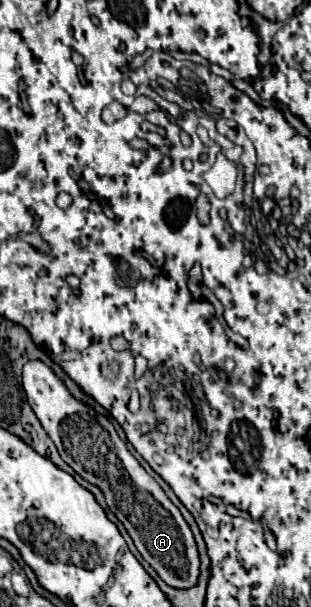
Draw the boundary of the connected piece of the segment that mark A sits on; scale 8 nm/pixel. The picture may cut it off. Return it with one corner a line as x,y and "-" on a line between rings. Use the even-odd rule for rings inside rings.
30,360
24,364
22,386
26,390
28,404
32,406
46,434
56,444
62,460
78,476
104,492
110,512
124,524
142,558
168,586
180,590
196,586
200,576
200,556
190,526
160,484
140,466
140,462
136,466
136,458
128,452
112,422
94,412
90,406
74,400
62,380
40,360

